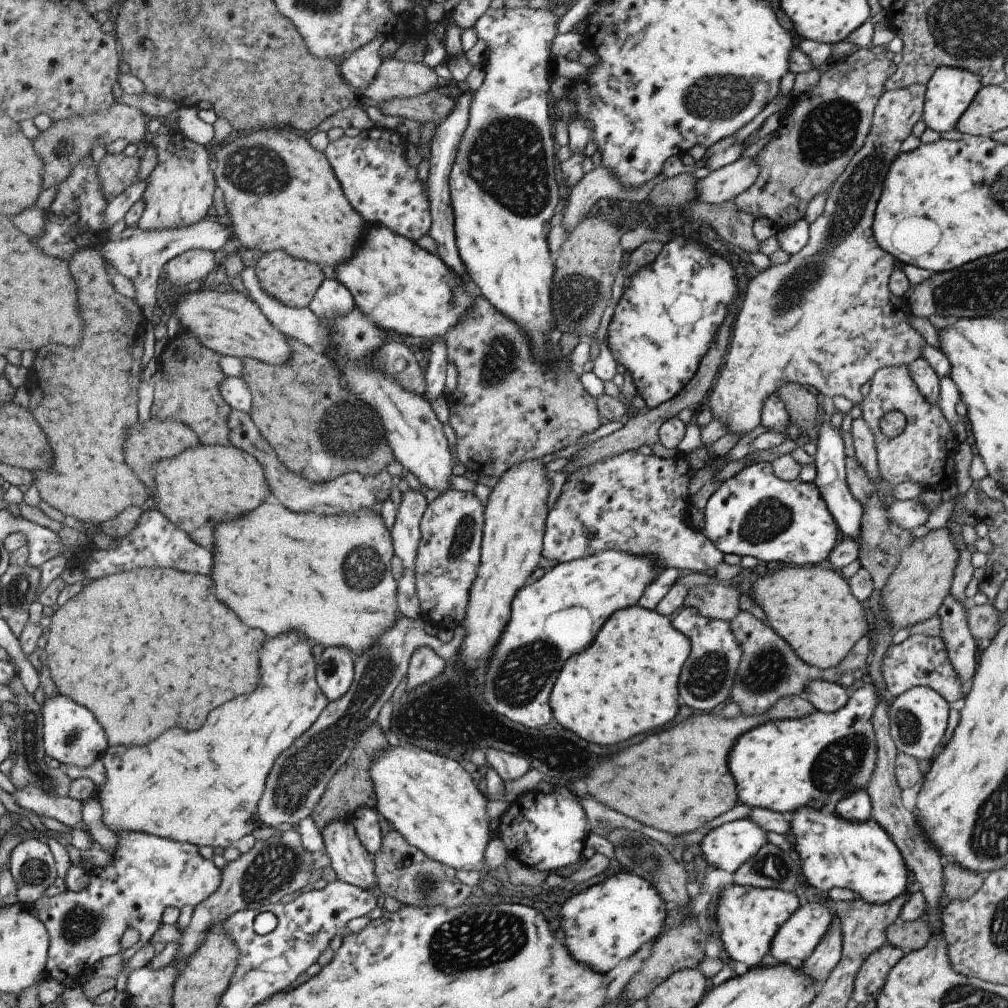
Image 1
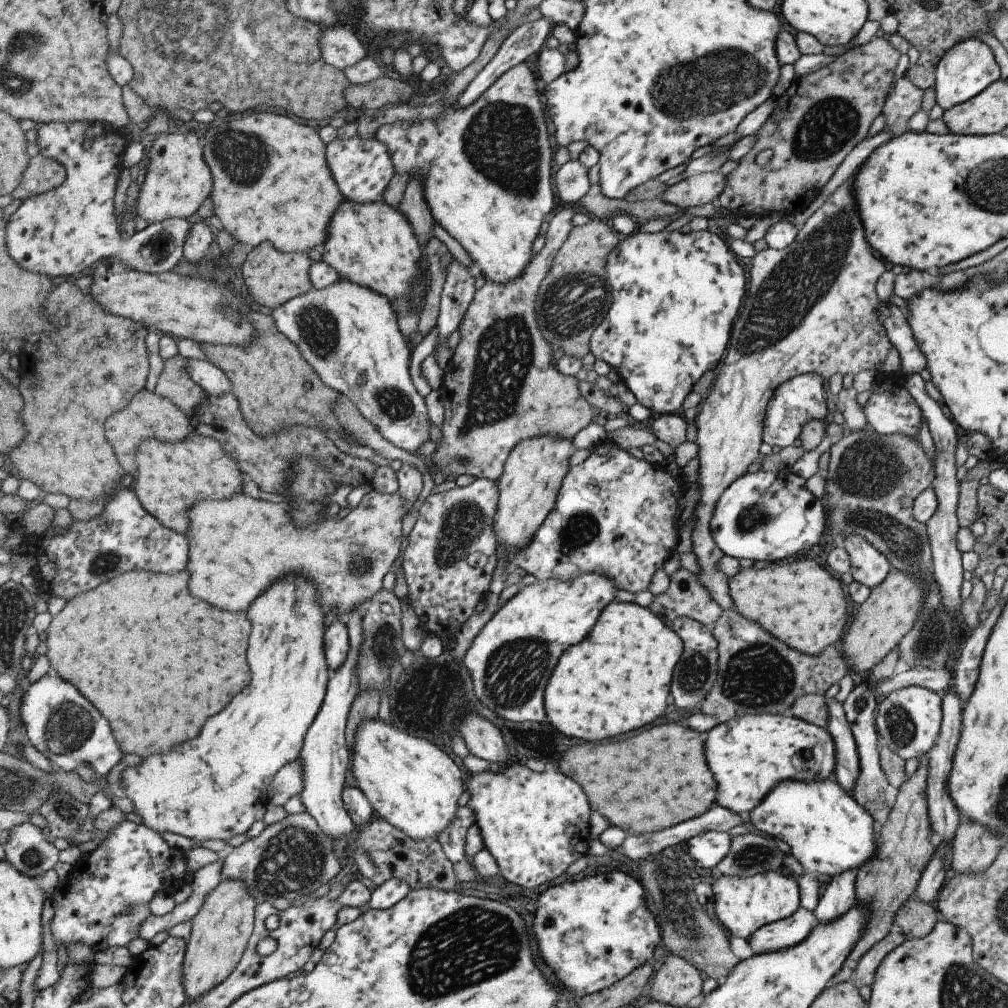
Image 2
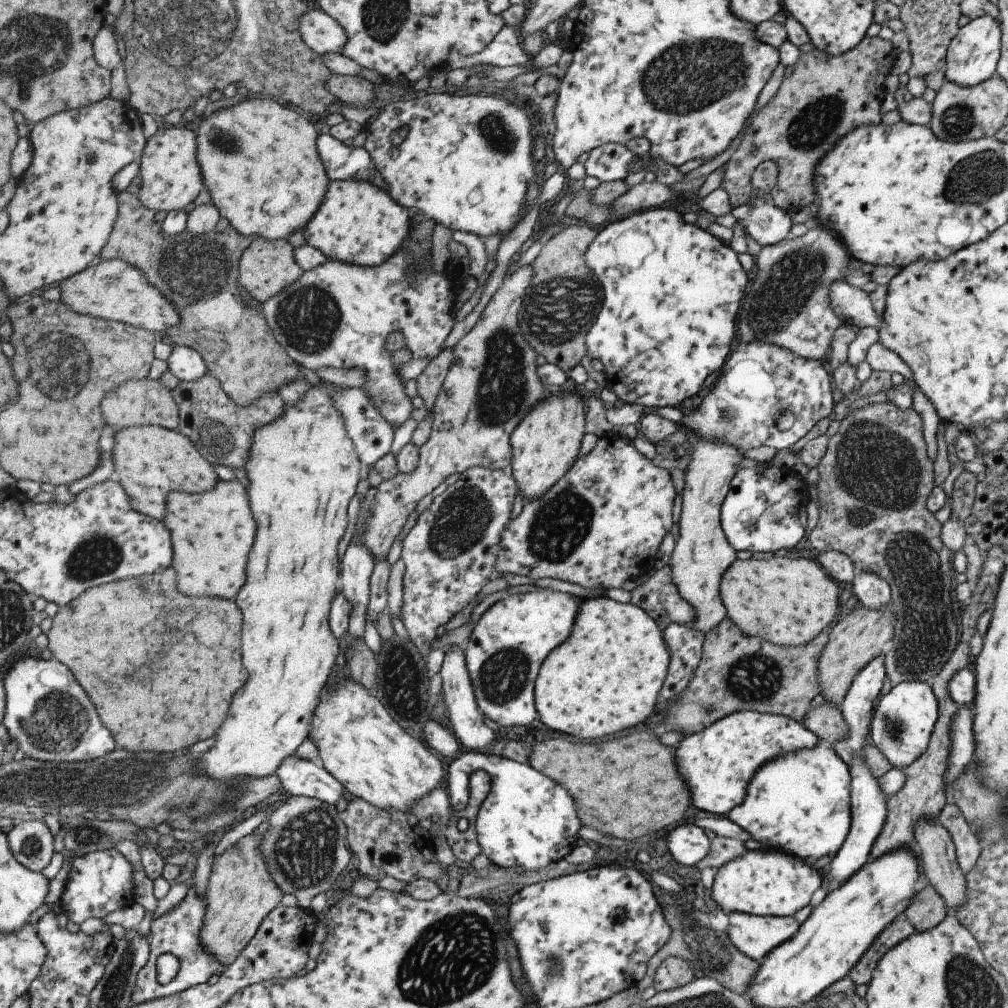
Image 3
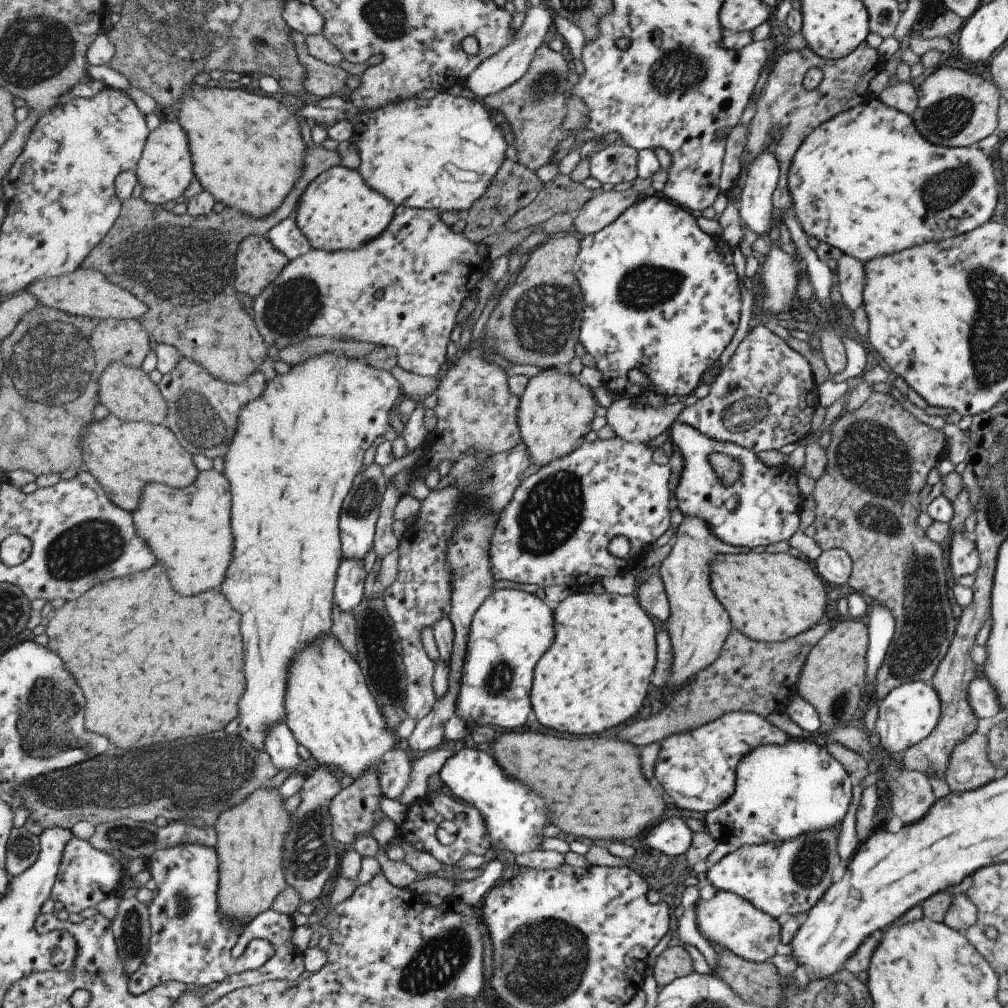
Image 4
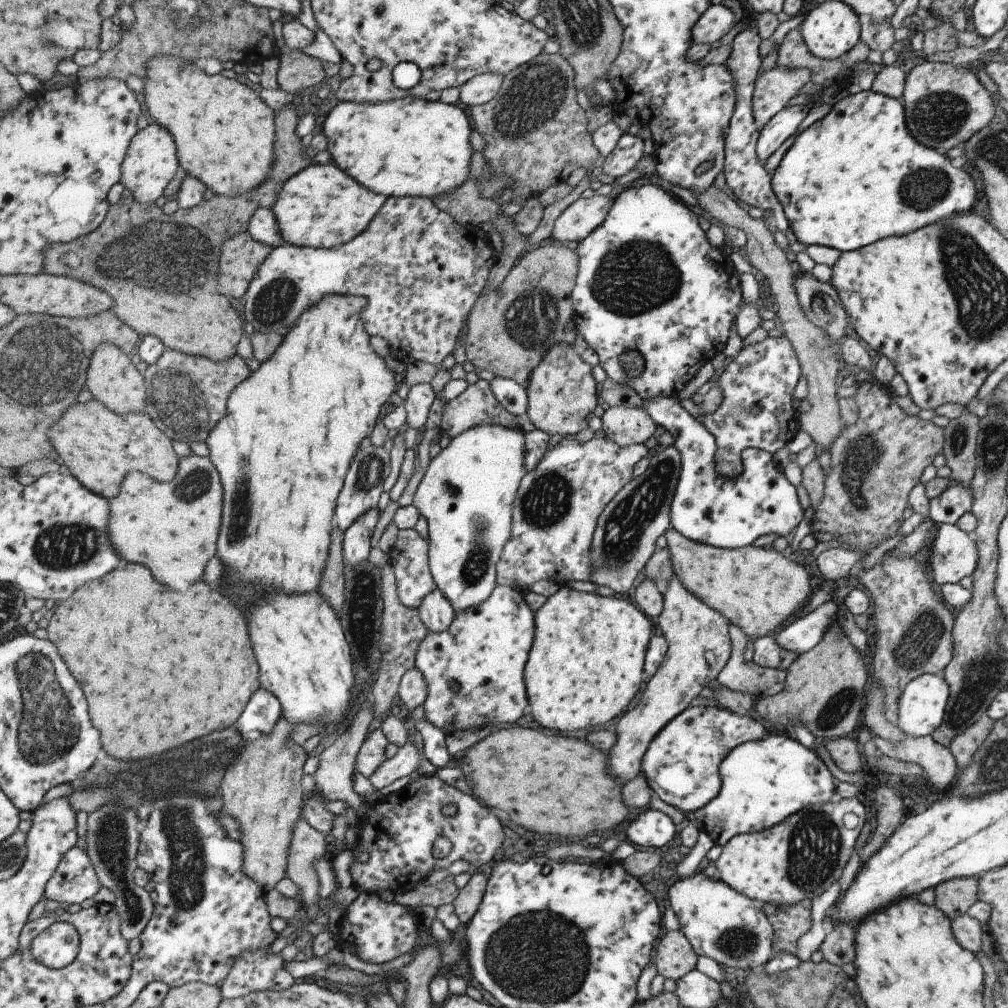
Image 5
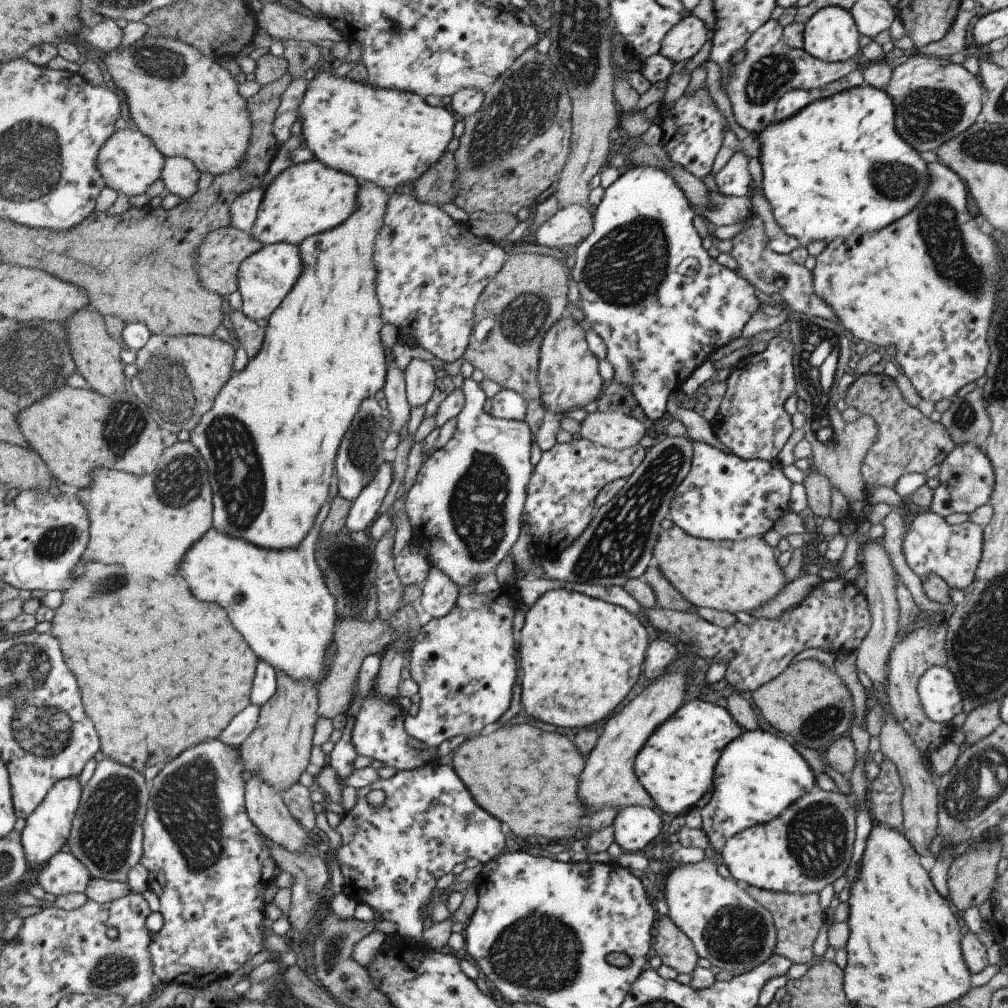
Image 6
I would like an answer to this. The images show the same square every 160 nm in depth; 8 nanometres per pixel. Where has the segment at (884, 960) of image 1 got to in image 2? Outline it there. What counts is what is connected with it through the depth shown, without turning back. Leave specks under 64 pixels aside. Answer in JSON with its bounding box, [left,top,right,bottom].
[850,930,907,986]

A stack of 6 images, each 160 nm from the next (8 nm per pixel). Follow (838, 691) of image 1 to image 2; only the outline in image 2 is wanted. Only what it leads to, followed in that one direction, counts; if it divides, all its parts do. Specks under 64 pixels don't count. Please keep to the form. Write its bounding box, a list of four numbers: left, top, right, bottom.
[826,698,858,794]

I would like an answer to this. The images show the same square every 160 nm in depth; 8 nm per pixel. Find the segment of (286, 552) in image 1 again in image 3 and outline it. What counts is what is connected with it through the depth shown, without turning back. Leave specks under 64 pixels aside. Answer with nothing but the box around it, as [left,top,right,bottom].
[165,266,553,598]

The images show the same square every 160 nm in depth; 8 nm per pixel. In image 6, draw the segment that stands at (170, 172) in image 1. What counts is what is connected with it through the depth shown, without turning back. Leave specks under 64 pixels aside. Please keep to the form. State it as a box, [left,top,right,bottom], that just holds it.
[98,127,165,197]

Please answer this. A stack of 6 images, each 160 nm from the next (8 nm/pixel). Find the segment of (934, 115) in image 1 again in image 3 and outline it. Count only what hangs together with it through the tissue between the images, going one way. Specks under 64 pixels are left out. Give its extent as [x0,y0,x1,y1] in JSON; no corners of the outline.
[943,15,1000,87]

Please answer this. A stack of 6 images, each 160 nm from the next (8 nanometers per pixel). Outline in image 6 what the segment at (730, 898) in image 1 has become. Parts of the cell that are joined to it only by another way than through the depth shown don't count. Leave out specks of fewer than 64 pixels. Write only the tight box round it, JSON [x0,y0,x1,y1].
[716,784,855,893]

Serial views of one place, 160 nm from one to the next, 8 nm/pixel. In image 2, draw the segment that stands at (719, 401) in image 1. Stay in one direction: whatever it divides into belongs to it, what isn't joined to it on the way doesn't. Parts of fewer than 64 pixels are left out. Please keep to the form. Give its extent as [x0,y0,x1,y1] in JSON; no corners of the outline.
[690,77,923,611]

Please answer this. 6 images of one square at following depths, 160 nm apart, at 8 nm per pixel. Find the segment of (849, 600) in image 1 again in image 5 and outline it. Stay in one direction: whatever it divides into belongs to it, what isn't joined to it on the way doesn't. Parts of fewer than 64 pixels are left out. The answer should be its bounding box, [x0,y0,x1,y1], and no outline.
[664,526,812,646]

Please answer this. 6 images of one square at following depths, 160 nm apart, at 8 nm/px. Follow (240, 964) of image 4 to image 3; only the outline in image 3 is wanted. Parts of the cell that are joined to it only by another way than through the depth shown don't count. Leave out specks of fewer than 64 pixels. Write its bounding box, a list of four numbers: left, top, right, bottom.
[132,866,228,1005]

